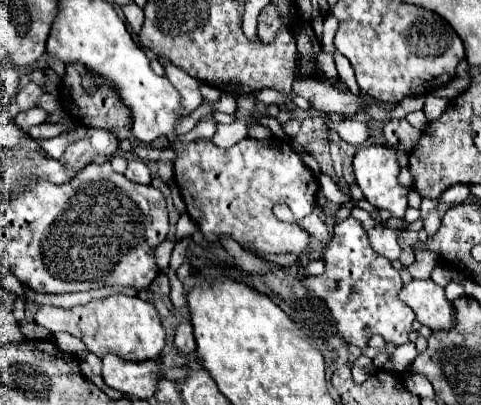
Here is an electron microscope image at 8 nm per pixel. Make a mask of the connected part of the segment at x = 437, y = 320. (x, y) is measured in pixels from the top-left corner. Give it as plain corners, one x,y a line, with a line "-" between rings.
432,279
410,281
404,285
400,291
400,301
410,305
416,319
432,331
450,329
454,325
452,303
446,299
444,289

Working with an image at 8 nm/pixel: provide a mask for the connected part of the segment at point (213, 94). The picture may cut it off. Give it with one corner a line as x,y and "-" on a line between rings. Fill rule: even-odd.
200,81
200,95
202,95
202,103
216,103
218,101
218,97
220,97
220,93
218,93
218,89
214,89
212,85
208,85
208,83
202,83

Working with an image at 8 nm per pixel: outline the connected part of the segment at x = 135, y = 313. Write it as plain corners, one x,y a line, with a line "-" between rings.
124,293
94,299
86,305
78,305
72,309
42,305
34,321
46,327
50,333
66,331
82,339
86,347
98,357
114,353
126,361
148,361
160,357
160,351
164,347
164,327
160,323
156,307
150,301
144,301
140,297
128,297

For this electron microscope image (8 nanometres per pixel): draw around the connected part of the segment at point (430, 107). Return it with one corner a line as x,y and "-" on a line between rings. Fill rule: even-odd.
426,95
426,101
424,101
424,115
426,115
426,121
432,123
436,121
444,111
446,107
450,105
448,99
442,99
442,97
434,97
434,95

